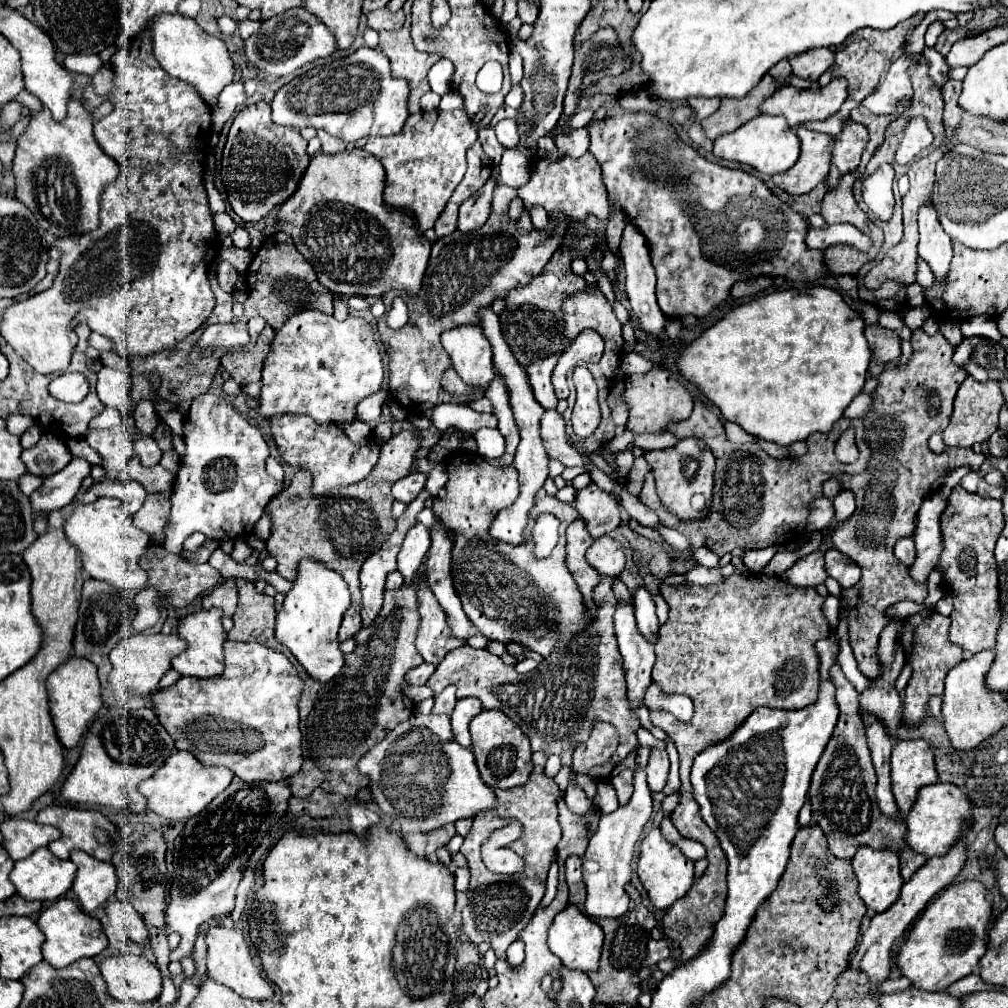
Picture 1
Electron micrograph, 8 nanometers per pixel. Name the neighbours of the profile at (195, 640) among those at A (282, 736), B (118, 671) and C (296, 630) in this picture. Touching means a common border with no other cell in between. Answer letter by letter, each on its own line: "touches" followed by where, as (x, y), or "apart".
A: touches (216, 674)
B: touches (182, 650)
C: apart

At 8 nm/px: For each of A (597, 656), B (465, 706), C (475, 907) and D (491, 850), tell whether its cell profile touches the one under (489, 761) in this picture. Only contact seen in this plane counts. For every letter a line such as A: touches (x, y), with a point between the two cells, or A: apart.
A: touches (513, 722)
B: touches (469, 725)
C: touches (526, 780)
D: apart

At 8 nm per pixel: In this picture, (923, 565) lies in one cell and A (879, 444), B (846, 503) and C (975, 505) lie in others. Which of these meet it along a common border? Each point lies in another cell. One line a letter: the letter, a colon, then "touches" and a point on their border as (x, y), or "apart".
A: touches (919, 509)
B: apart
C: touches (941, 533)

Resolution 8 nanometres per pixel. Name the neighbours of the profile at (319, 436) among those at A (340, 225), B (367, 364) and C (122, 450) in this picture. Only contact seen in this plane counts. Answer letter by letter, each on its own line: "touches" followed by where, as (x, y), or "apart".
A: apart
B: touches (302, 414)
C: apart

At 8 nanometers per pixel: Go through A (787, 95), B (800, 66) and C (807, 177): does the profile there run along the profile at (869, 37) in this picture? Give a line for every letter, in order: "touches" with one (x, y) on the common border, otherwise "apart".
A: touches (825, 119)
B: touches (829, 67)
C: touches (816, 131)

